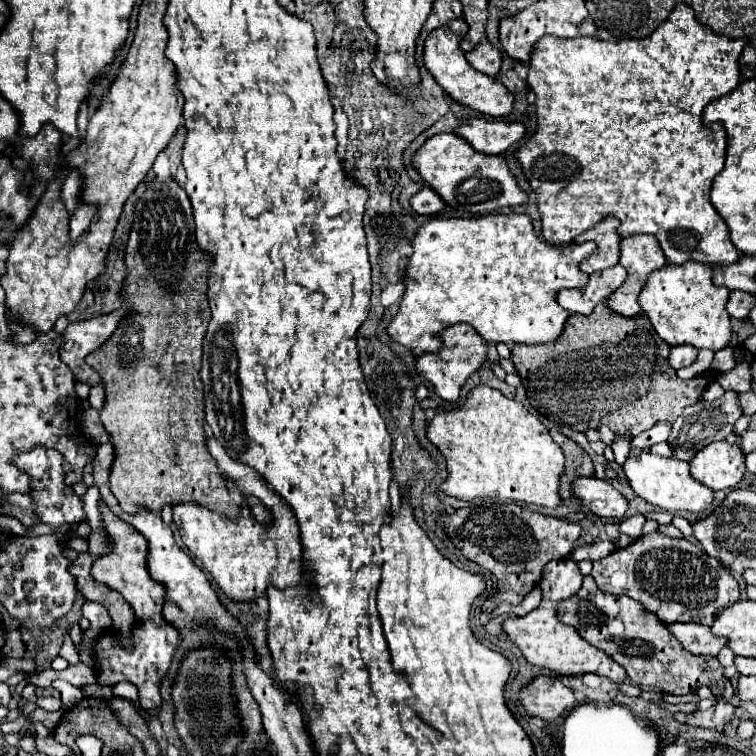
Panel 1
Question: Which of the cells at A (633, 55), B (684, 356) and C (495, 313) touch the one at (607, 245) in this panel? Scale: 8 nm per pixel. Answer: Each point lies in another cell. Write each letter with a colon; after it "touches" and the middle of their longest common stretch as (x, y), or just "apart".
A: touches (603, 219)
B: apart
C: touches (586, 257)

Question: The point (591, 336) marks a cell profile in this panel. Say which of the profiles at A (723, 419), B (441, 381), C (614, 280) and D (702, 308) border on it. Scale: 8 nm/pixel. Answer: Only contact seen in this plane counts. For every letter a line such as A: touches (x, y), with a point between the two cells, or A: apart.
A: touches (686, 407)
B: apart
C: touches (587, 314)
D: touches (655, 330)

